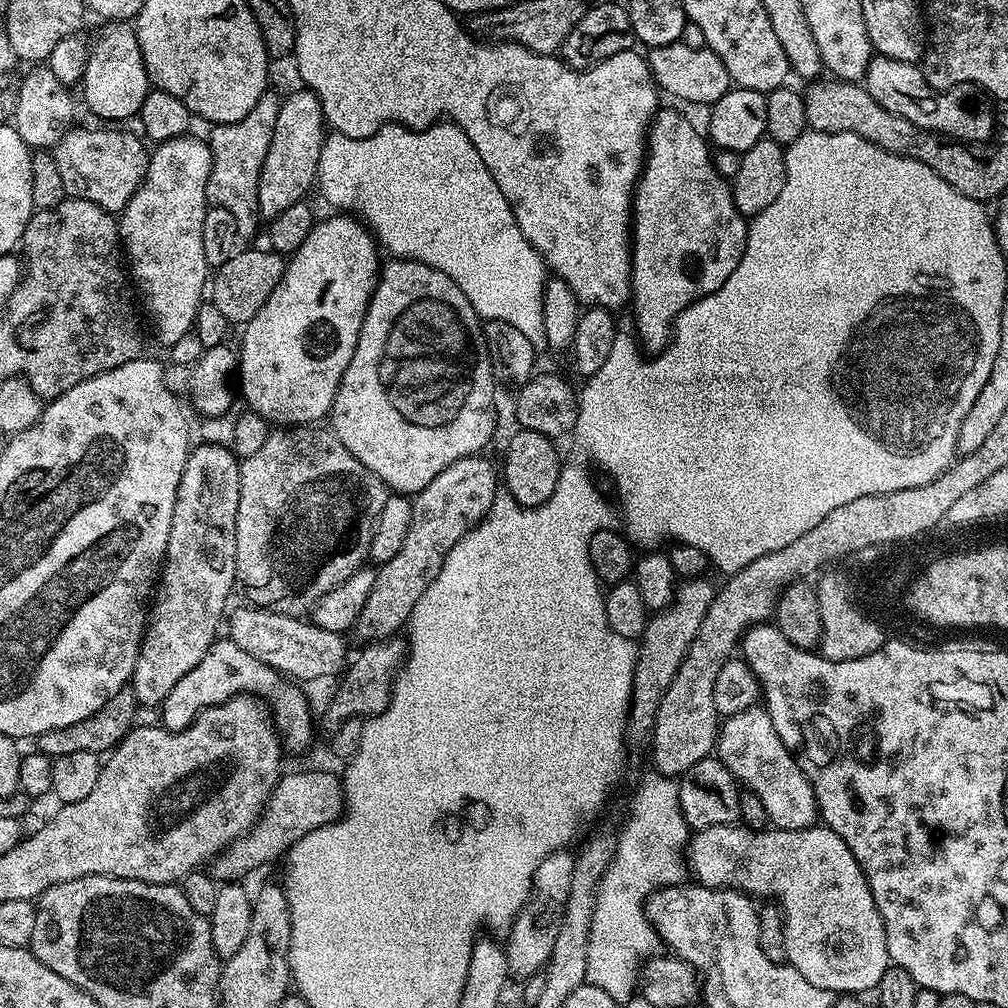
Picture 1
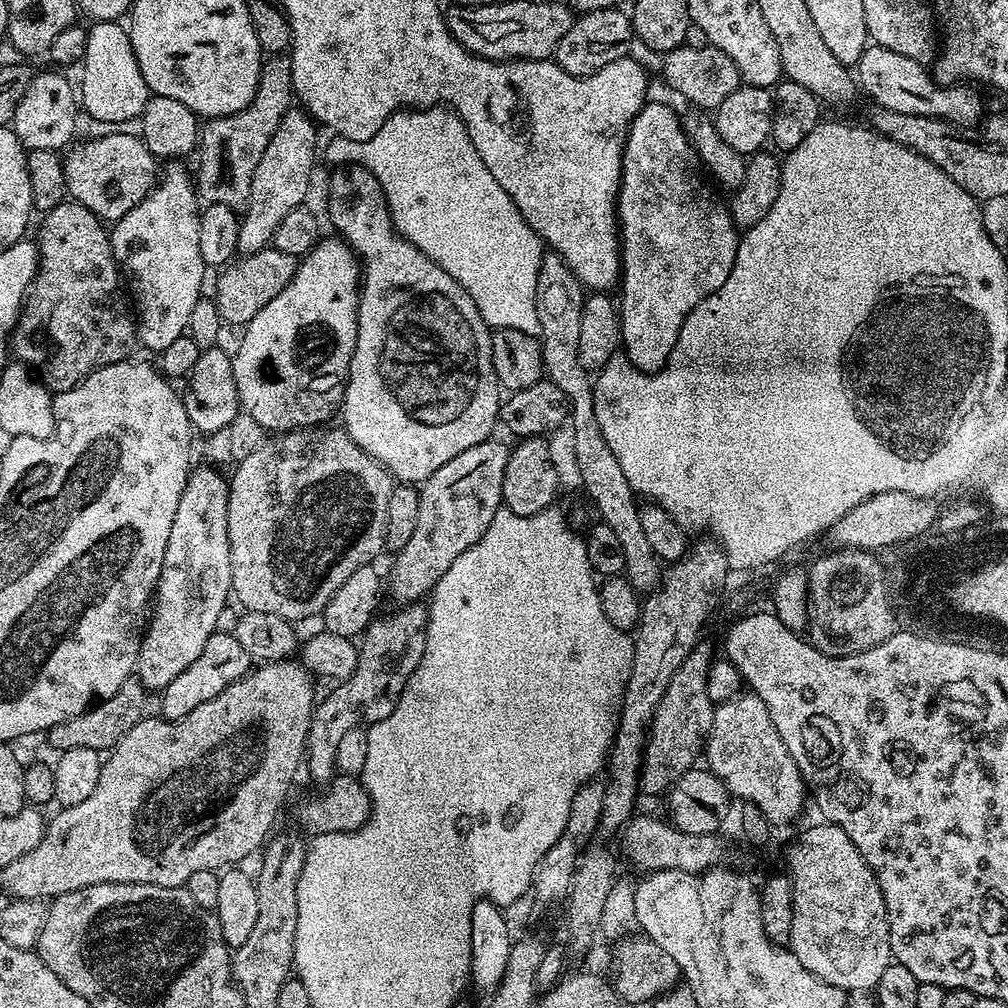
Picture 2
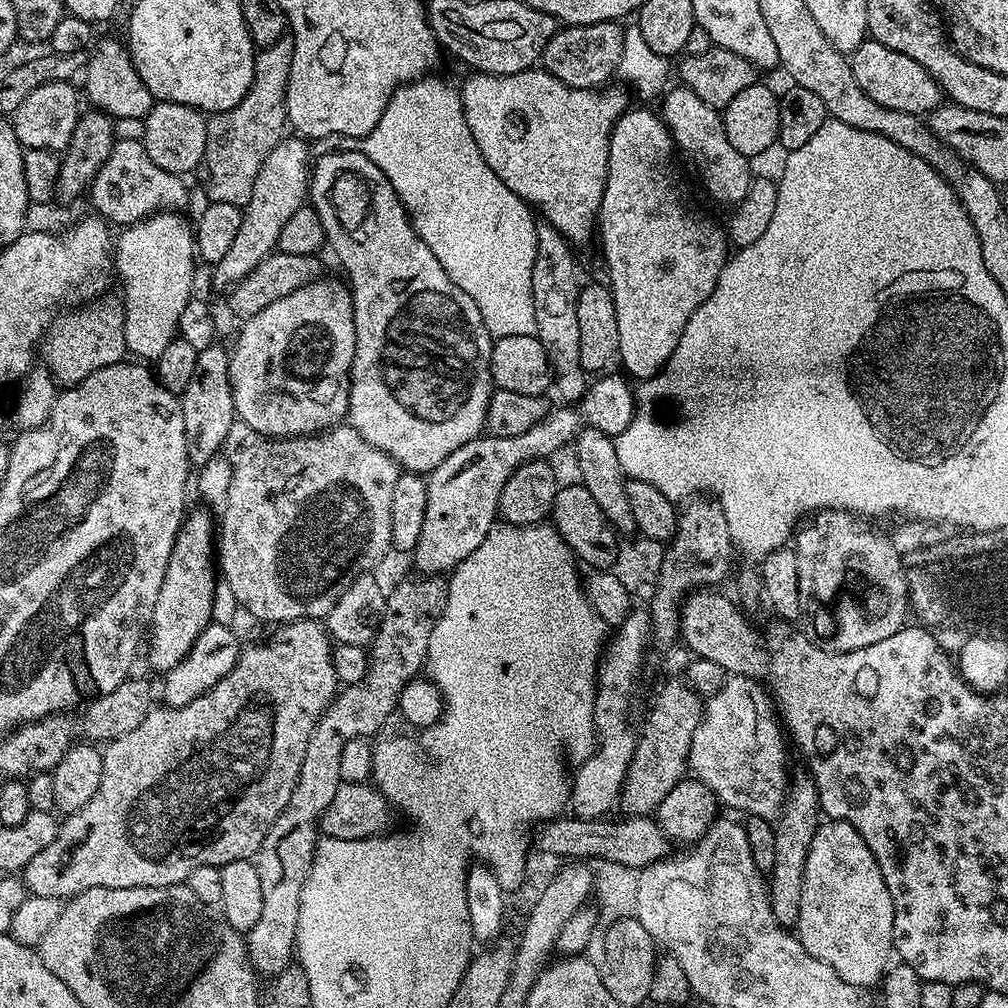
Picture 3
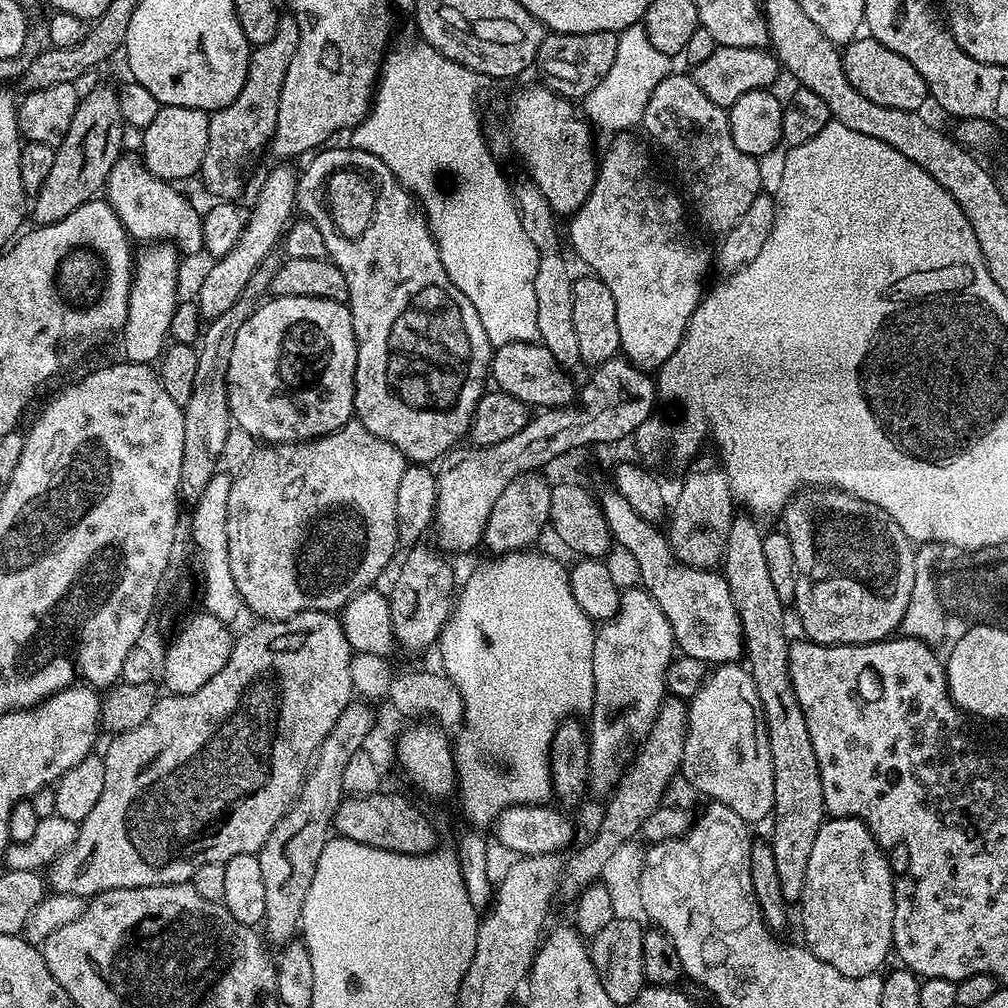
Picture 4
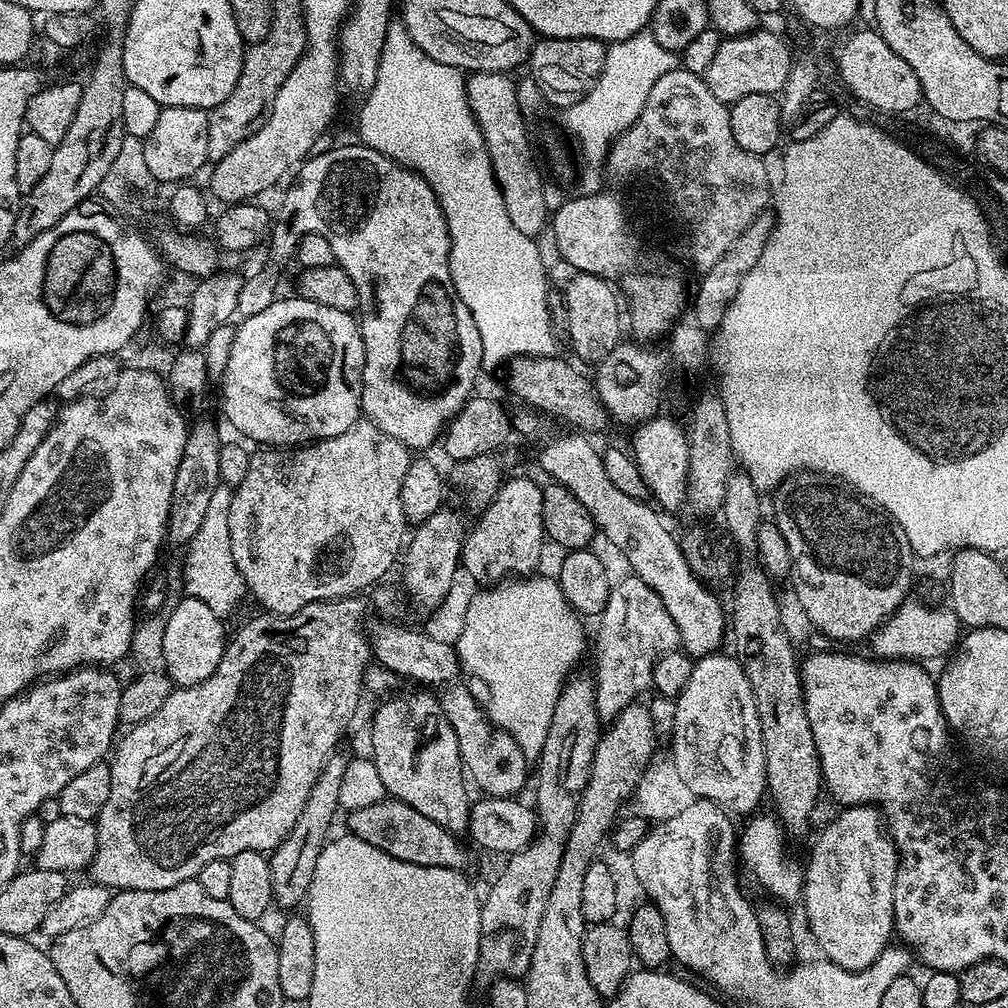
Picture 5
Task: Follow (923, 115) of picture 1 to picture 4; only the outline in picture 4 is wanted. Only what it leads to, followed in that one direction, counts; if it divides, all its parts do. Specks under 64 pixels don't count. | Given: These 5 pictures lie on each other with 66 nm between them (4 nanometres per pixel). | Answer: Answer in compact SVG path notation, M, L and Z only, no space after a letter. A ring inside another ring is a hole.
M864 34L843 45L844 73L850 78L850 86L858 90L870 102L878 106L890 106L894 110L920 112L924 100L928 96L928 87L924 84L922 74L902 58L902 54L894 54L894 50L886 50L882 42L878 42L870 35Z

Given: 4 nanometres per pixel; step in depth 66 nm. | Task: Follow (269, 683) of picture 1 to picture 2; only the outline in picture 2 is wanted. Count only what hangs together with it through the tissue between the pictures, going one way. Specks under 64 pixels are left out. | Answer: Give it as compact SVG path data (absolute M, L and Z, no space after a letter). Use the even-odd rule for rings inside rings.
M213 632L206 646L202 646L202 654L198 654L198 658L194 658L194 662L190 662L190 666L186 666L186 670L182 670L182 674L178 674L178 678L159 693L159 715L166 720L177 720L190 714L194 706L222 694L226 686L245 676L253 664L252 656L242 650L242 642L238 642L235 634Z

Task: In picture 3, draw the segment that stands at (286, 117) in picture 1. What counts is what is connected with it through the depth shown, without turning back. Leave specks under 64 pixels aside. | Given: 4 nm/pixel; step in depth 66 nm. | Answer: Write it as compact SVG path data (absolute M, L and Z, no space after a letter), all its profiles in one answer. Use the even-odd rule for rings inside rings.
M285 135L283 140L266 154L266 162L262 162L262 170L258 170L258 178L254 178L254 190L250 190L250 202L244 205L240 217L242 226L238 226L238 235L234 243L226 249L226 255L211 269L212 284L216 288L231 290L236 283L258 262L265 260L277 251L278 234L282 234L282 226L294 215L294 210L305 207L309 199L308 185L310 173L314 167L314 156L308 153L309 141L295 135Z

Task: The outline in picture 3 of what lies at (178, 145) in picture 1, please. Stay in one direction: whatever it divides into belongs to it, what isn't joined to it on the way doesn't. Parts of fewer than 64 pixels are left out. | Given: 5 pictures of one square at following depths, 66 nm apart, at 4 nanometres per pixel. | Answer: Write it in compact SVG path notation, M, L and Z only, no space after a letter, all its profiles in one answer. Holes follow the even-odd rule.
M161 210L140 220L137 224L127 225L121 236L114 240L114 272L124 283L124 325L126 326L126 346L137 361L154 362L178 336L178 318L186 310L186 302L193 299L192 260L196 256L196 238L191 223L183 220L176 210Z

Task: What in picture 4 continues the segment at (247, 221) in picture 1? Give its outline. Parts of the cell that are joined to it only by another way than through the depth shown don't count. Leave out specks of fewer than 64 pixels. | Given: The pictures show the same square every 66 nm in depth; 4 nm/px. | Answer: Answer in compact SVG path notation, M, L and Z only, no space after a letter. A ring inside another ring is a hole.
M290 14L281 15L274 38L251 49L242 94L238 94L230 106L209 115L210 142L206 142L206 158L202 158L198 176L221 201L232 202L239 197L236 195L240 192L240 167L251 156L269 147L278 126L278 98L282 98L282 82L286 82L286 70L290 70L294 50L298 50L299 37L295 18Z

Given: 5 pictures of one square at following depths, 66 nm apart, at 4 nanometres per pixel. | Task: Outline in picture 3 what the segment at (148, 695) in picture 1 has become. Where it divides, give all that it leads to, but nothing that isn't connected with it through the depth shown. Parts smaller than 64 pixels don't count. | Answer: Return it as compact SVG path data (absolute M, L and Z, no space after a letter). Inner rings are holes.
M208 510L203 512L189 511L185 515L184 523L181 524L178 534L176 535L176 541L172 547L172 553L170 554L170 562L166 566L166 578L162 582L162 590L158 590L158 602L154 602L154 614L152 615L152 622L150 625L150 640L152 636L152 645L148 648L148 664L153 668L157 674L163 674L169 672L174 666L178 666L178 662L182 662L182 658L186 658L186 654L194 646L194 642L198 638L198 634L202 634L202 630L206 630L206 626L213 623L212 619L212 607L214 606L216 588L218 585L218 560L217 560L217 545L214 543L214 516L213 513Z

